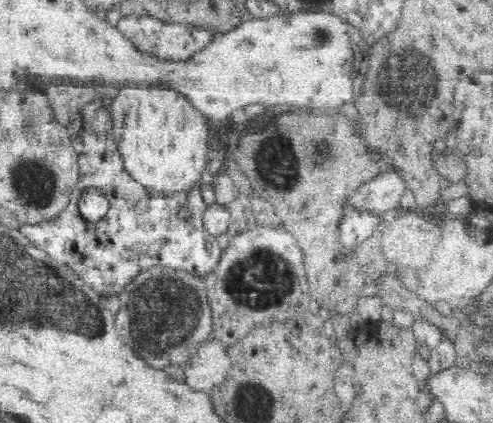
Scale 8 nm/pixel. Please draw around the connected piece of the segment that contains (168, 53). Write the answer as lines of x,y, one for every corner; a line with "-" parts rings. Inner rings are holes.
123,16
123,18
119,18
117,28
133,44
137,52
155,56
159,59
187,62
197,53
197,50
202,50
205,46
205,42
201,42
185,22
169,22
167,24
167,22
160,21
153,16
145,16
145,18
141,18
141,16
-
143,20
151,20
151,22
143,22

